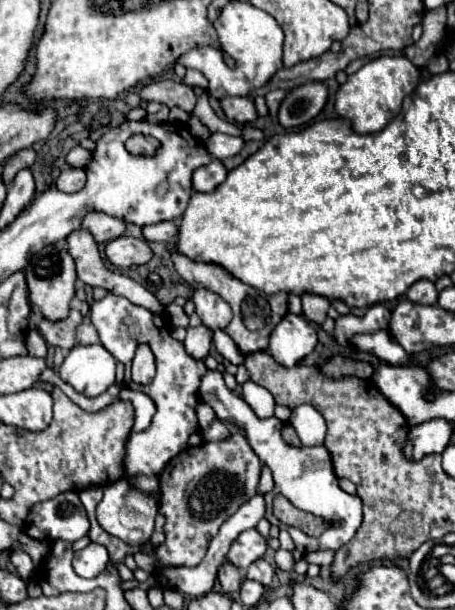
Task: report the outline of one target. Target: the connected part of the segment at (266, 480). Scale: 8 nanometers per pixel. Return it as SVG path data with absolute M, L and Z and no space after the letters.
M264 466L264 468L262 468L262 476L260 476L260 484L258 484L258 492L260 492L260 494L266 494L266 492L272 490L272 486L274 486L274 482L272 482L272 472L270 472L268 466Z

